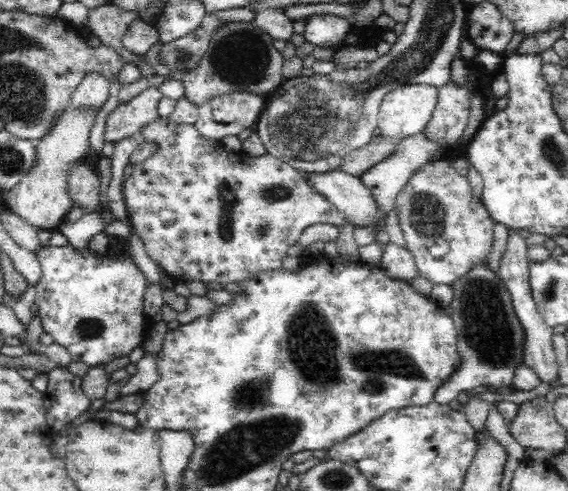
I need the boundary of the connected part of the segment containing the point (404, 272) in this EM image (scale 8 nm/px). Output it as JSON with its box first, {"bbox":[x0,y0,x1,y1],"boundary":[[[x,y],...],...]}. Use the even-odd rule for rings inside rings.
{"bbox":[379,241,418,282],"boundary":[[[388,241],[381,245],[381,250],[379,266],[386,276],[407,282],[418,275],[415,261],[407,249]]]}

